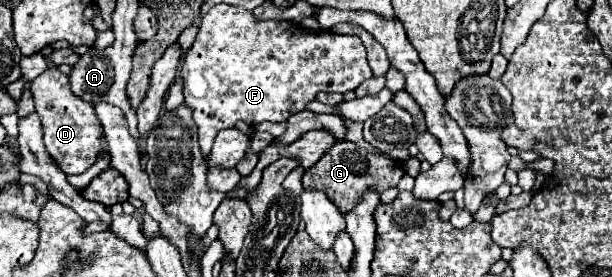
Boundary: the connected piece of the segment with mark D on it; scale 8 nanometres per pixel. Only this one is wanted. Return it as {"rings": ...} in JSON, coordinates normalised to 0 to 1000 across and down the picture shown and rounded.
{"rings":[[[78,245],[62,282],[56,282],[52,339],[56,339],[59,404],[69,433],[75,538],[105,628],[134,628],[160,578],[163,549],[167,556],[176,549],[176,534],[163,513],[163,498],[170,491],[167,448],[150,375],[141,375],[137,361],[124,354],[114,332],[111,274],[105,274],[92,245]]]}

